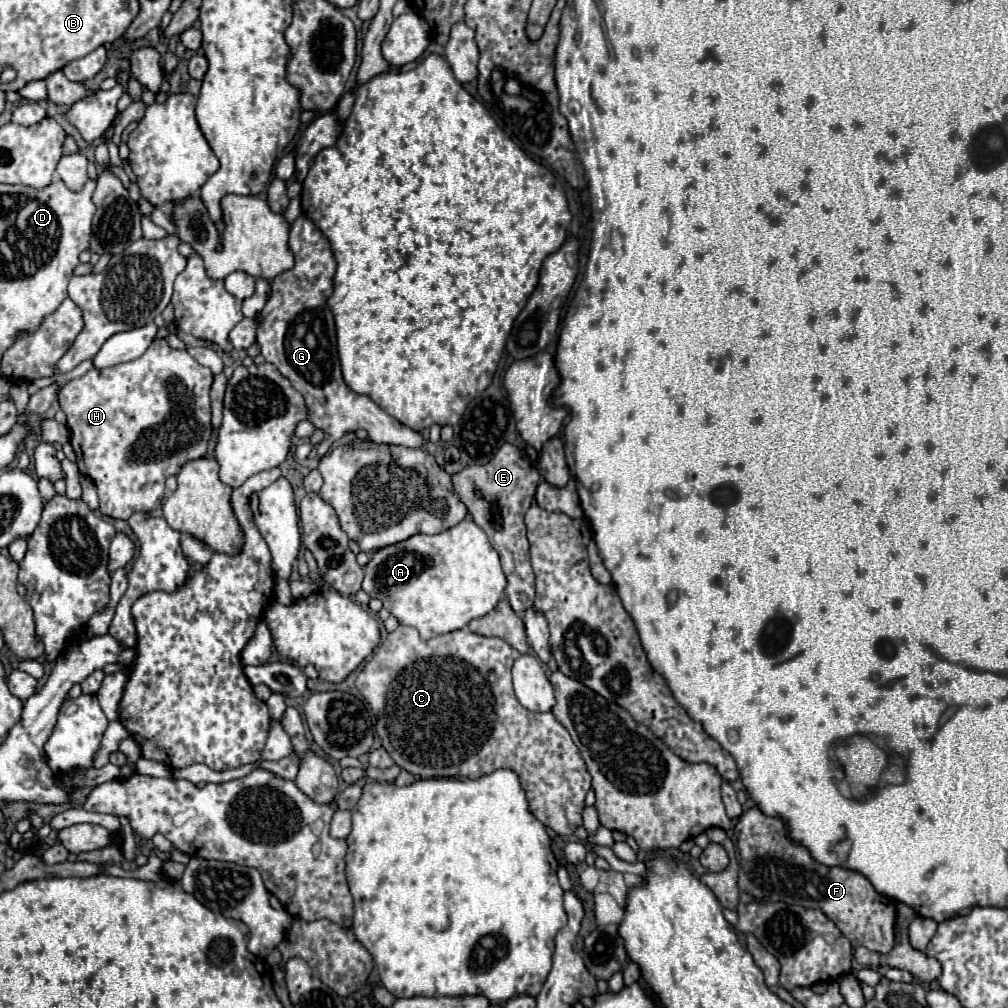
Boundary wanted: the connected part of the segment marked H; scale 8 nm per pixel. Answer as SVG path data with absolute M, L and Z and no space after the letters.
M155 338L153 344L147 348L147 352L141 358L125 362L125 364L119 364L119 366L109 366L109 368L103 368L103 370L91 368L85 376L75 378L75 380L67 382L61 388L59 404L61 404L61 410L67 414L67 426L69 426L69 432L71 432L71 446L73 446L73 450L77 454L77 464L79 464L81 474L89 476L97 486L97 494L99 494L99 502L101 502L99 504L101 514L105 514L109 518L129 520L129 516L135 514L135 512L151 512L151 510L155 510L161 504L163 496L165 496L165 480L167 480L167 476L177 474L183 464L187 464L189 460L201 458L207 452L207 444L209 444L209 438L211 438L211 396L209 396L211 382L213 382L213 374L211 374L209 368L201 366L185 350L169 348L165 338Z

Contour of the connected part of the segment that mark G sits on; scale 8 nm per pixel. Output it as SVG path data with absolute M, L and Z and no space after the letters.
M299 216L289 234L289 248L295 254L295 266L283 274L279 274L271 282L271 296L261 312L261 322L257 326L257 342L261 346L261 354L265 356L267 362L275 364L283 376L291 380L291 384L303 394L309 410L309 422L315 424L315 428L323 430L331 440L343 438L347 432L355 430L367 430L369 438L377 444L397 444L397 446L407 446L407 448L425 448L427 438L421 432L415 432L407 426L403 426L399 420L391 418L387 412L383 412L369 396L365 394L355 394L341 376L341 366L339 366L339 356L337 356L337 338L335 338L335 324L333 324L333 314L327 308L327 298L333 294L333 276L337 270L337 262L333 258L333 250L325 234L307 218Z

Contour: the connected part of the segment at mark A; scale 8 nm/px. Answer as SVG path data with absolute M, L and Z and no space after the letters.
M465 518L463 522L441 534L433 534L433 536L415 534L405 542L387 546L375 552L371 556L371 562L363 570L365 570L363 590L371 598L379 598L383 606L399 620L401 626L417 628L423 640L445 632L461 630L473 618L481 618L489 614L501 600L501 594L507 586L497 550L489 544L487 534L471 518Z

